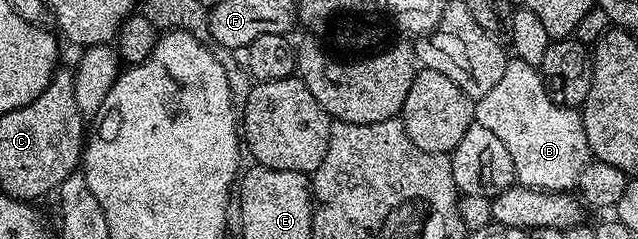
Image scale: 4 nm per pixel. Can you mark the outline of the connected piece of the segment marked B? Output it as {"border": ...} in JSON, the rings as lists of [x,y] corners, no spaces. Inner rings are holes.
{"border":[[[508,59],[501,82],[489,94],[475,100],[475,123],[501,138],[509,158],[513,158],[515,179],[522,187],[570,193],[578,185],[581,170],[585,170],[589,159],[582,115],[574,108],[558,104],[547,93],[536,65]]]}

